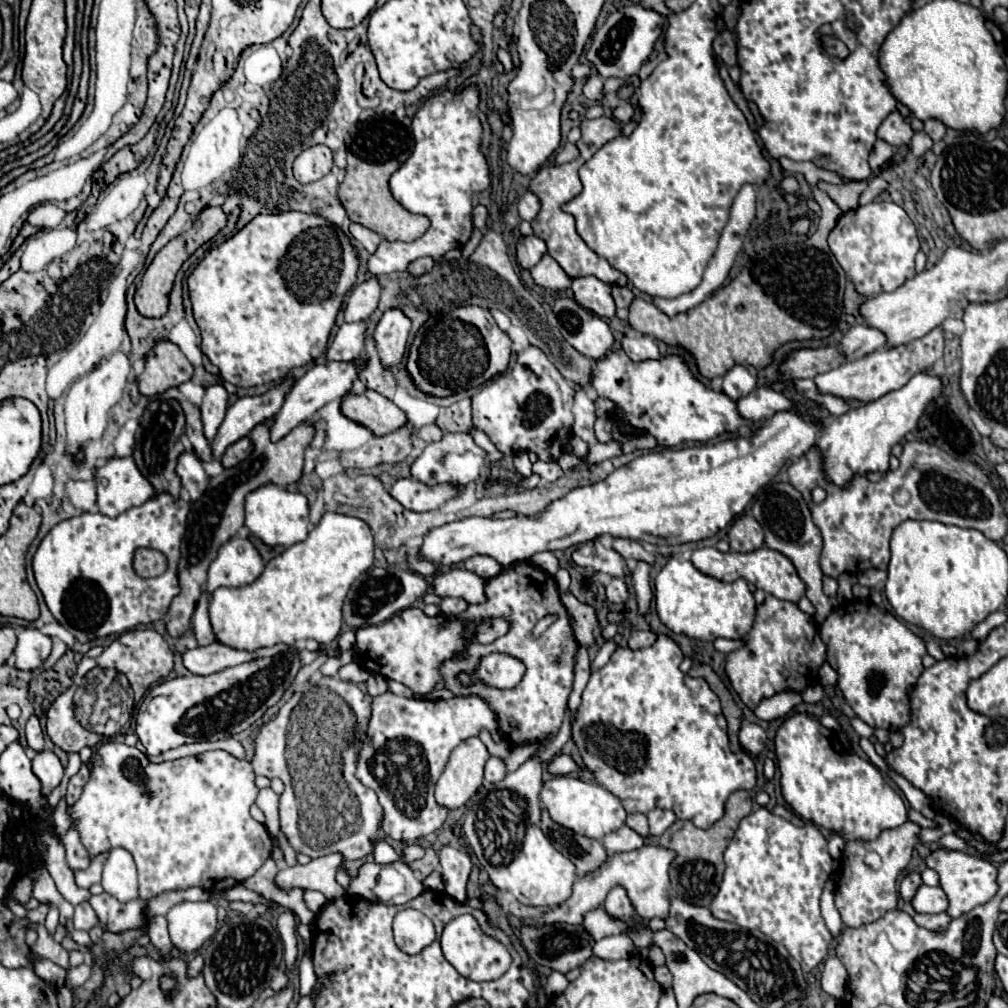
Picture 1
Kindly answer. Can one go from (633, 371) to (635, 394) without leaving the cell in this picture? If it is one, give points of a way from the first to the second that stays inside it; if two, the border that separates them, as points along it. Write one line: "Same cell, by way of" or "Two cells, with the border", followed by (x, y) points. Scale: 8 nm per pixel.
Same cell, by way of (635, 383)

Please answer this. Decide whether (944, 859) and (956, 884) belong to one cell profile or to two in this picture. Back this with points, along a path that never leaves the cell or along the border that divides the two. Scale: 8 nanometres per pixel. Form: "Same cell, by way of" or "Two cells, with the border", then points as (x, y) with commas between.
Same cell, by way of (945, 873)

